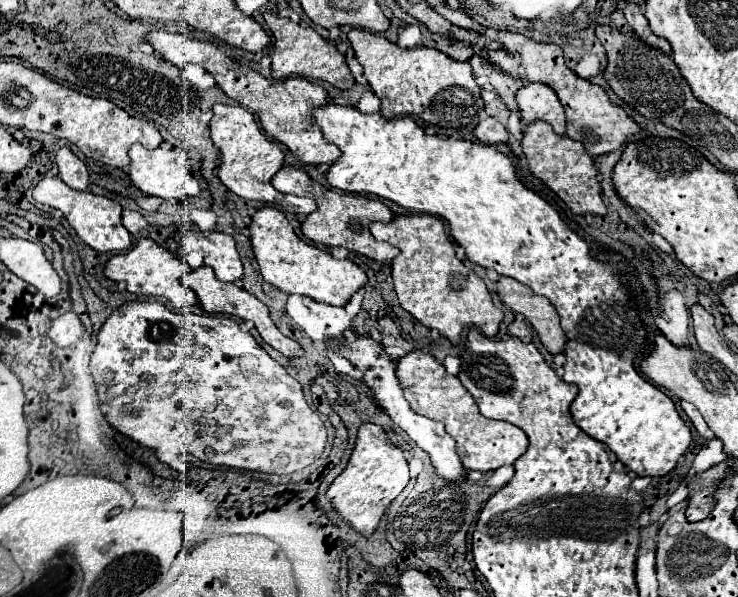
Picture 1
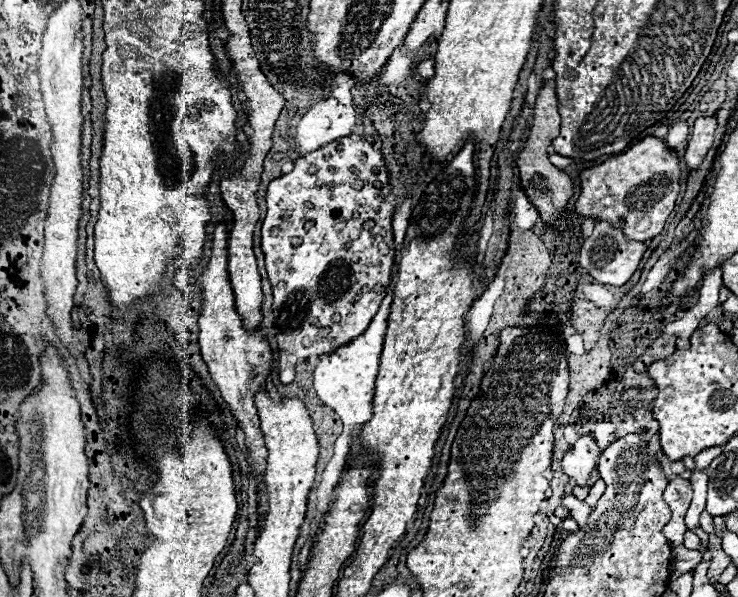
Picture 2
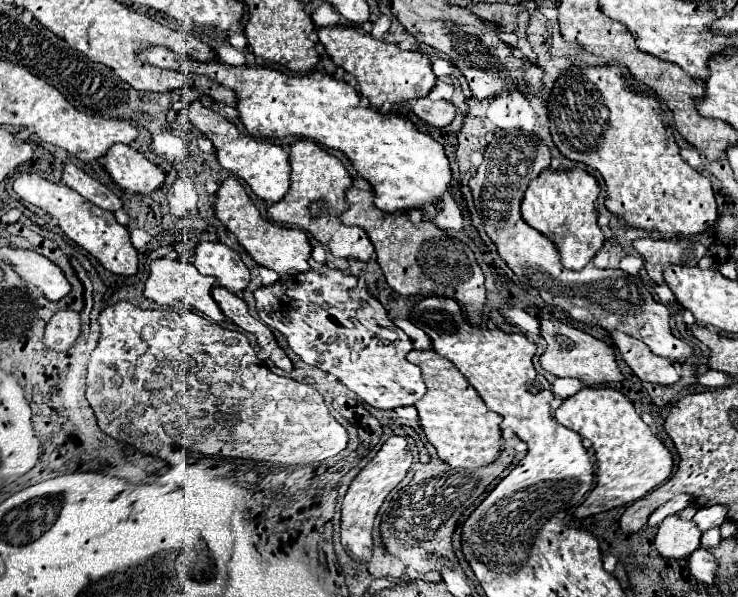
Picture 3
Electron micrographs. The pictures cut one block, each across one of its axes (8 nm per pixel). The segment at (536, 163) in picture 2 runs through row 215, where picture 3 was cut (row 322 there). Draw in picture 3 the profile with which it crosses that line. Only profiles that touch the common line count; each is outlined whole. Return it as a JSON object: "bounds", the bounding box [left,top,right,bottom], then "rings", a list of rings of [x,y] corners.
{"bounds":[540,320,622,386],"rings":[[[552,320],[540,322],[540,334],[546,340],[546,350],[540,356],[540,366],[546,372],[560,376],[560,378],[564,378],[564,376],[578,378],[584,382],[584,386],[598,386],[604,382],[620,382],[622,380],[622,372],[616,366],[614,350],[606,342],[590,336],[588,332],[584,332],[580,328],[574,328],[564,322],[552,322]]]}

